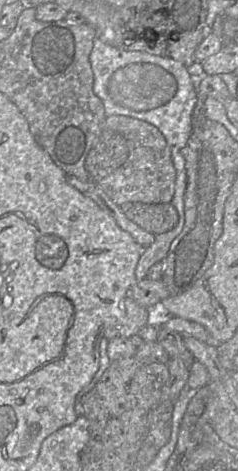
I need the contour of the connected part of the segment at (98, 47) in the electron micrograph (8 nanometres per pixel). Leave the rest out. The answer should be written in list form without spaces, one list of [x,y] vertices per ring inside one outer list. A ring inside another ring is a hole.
[[[98,37],[94,38],[90,62],[94,73],[93,91],[103,102],[106,118],[112,115],[125,115],[157,127],[170,147],[172,162],[176,170],[175,190],[170,203],[175,206],[179,214],[178,223],[170,231],[155,235],[153,243],[143,248],[135,269],[138,281],[146,278],[151,266],[164,261],[171,243],[184,226],[186,170],[182,149],[187,144],[193,129],[193,109],[199,99],[198,82],[190,74],[189,69],[176,60],[141,51],[118,49],[104,43]]]

